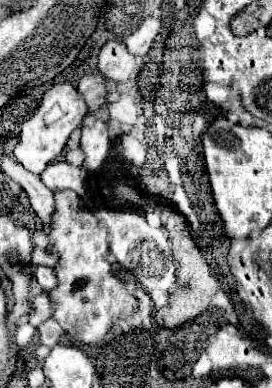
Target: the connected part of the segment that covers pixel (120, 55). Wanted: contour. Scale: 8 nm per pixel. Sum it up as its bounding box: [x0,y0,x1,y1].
[97,41,137,83]

